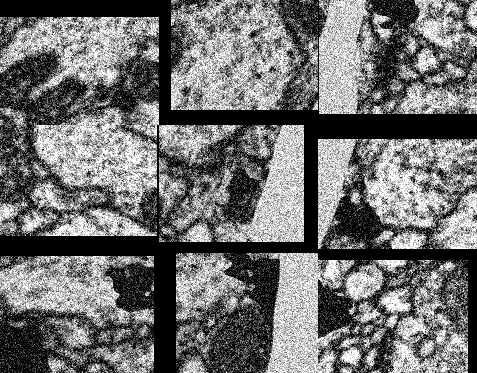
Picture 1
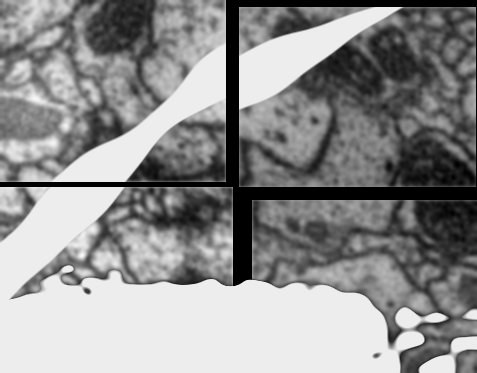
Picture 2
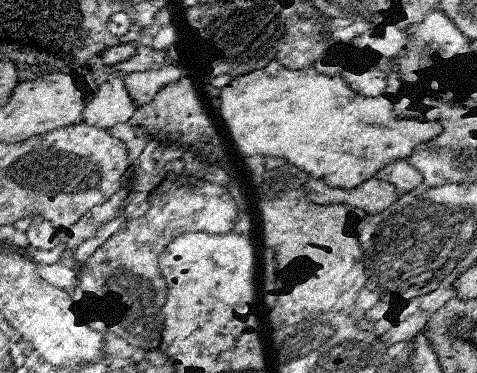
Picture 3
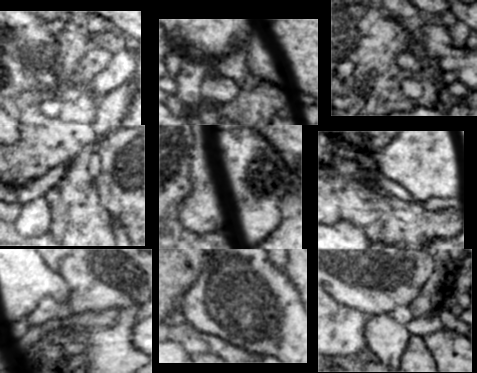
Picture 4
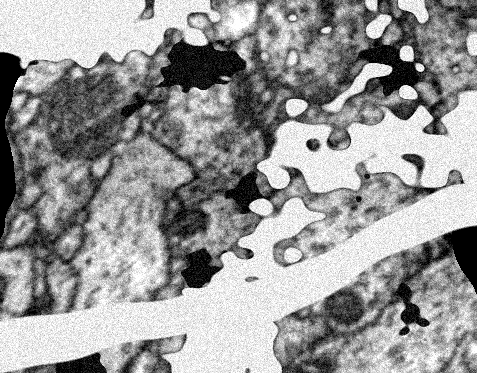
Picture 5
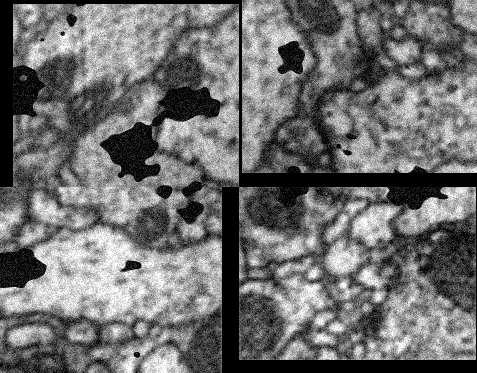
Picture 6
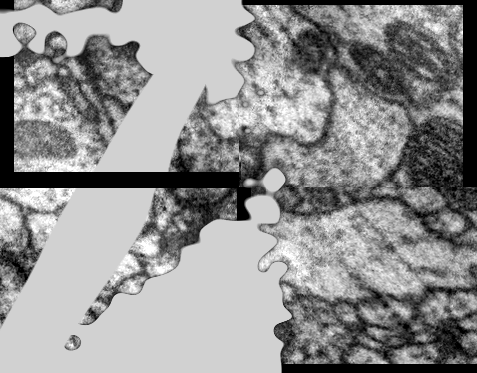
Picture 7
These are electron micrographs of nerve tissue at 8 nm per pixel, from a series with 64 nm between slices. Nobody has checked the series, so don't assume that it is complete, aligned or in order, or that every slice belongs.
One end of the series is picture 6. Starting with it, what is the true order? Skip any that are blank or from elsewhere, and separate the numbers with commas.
6, 1, 5, 7, 3, 2, 4

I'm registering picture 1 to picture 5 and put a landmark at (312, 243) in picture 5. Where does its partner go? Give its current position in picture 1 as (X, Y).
(186, 75)

